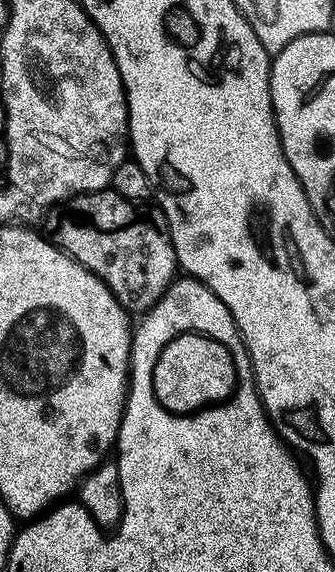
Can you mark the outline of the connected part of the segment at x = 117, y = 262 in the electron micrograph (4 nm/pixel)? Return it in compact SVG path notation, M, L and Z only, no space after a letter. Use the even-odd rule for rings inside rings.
M107 188L96 190L92 194L77 194L69 199L70 211L63 216L63 226L58 230L56 242L71 258L88 268L93 274L98 275L109 286L119 302L127 307L145 311L154 305L165 292L166 287L175 281L176 259L174 245L170 239L170 232L166 228L166 219L162 216L161 209L154 208L149 214L141 210L137 201L122 197L117 190Z

